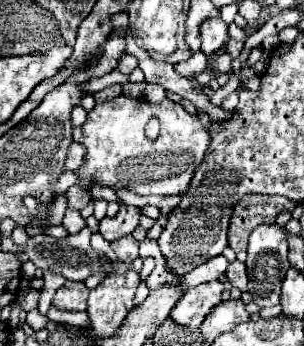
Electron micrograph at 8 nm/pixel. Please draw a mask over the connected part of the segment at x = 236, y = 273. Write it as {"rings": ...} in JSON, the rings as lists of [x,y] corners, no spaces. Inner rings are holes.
{"rings":[[[231,261],[229,267],[227,267],[227,277],[229,277],[229,283],[241,291],[247,291],[247,273],[245,273],[245,263],[241,261]]]}

